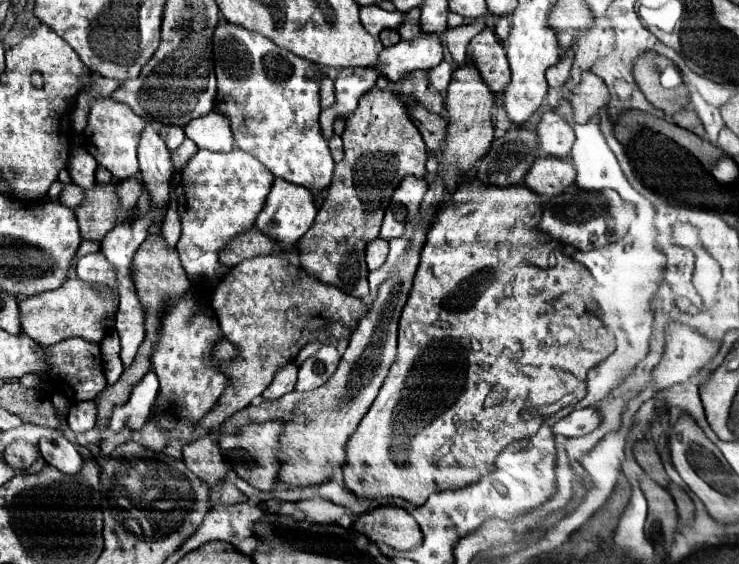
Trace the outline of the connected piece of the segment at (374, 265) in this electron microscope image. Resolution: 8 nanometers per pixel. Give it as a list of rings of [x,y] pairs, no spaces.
[[[374,239],[368,247],[366,247],[366,263],[368,263],[368,271],[376,271],[384,265],[388,255],[388,241],[384,239]]]

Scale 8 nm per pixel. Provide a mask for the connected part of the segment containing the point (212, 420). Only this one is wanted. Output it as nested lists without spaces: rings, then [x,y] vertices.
[[[282,255],[252,257],[252,259],[244,259],[242,263],[232,267],[230,273],[222,279],[222,283],[214,289],[212,307],[214,307],[216,317],[220,321],[222,333],[230,343],[234,343],[240,349],[240,355],[238,355],[238,359],[220,365],[220,371],[224,375],[228,375],[230,385],[226,387],[226,391],[220,397],[218,405],[200,421],[200,425],[204,429],[208,429],[208,431],[218,429],[230,415],[234,415],[236,411],[248,407],[252,403],[252,399],[262,395],[262,391],[272,383],[276,371],[280,367],[292,363],[296,359],[296,355],[300,353],[300,349],[306,347],[308,343],[318,339],[322,345],[334,343],[334,347],[338,347],[340,339],[336,339],[336,337],[332,337],[324,331],[330,323],[342,323],[344,327],[354,331],[358,321],[368,313],[368,305],[362,299],[346,295],[338,287],[320,283],[316,277],[306,275],[306,273],[308,271],[304,271],[296,263],[290,263],[290,259],[286,259]]]

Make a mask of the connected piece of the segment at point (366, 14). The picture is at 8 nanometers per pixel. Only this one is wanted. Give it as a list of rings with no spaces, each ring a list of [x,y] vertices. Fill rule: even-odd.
[[[378,5],[370,7],[360,7],[360,19],[364,29],[370,31],[372,37],[378,37],[382,29],[396,29],[402,23],[402,13],[400,11],[384,11]]]

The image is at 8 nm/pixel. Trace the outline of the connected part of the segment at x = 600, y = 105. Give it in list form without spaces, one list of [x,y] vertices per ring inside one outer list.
[[[586,71],[576,85],[570,103],[574,109],[574,121],[588,123],[600,109],[608,109],[608,87],[598,75]]]

